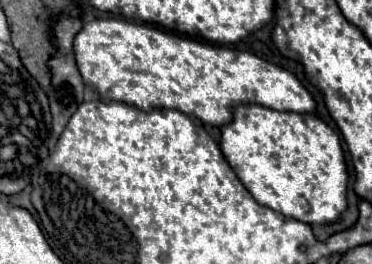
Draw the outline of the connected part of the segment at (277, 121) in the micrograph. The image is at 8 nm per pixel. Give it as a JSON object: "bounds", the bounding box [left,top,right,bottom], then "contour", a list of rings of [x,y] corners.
{"bounds":[221,105,349,225],"contour":[[[239,105],[233,117],[235,119],[221,129],[221,151],[257,203],[307,225],[331,225],[341,219],[347,209],[349,173],[339,135],[327,123],[309,113],[273,111],[263,105]]]}

